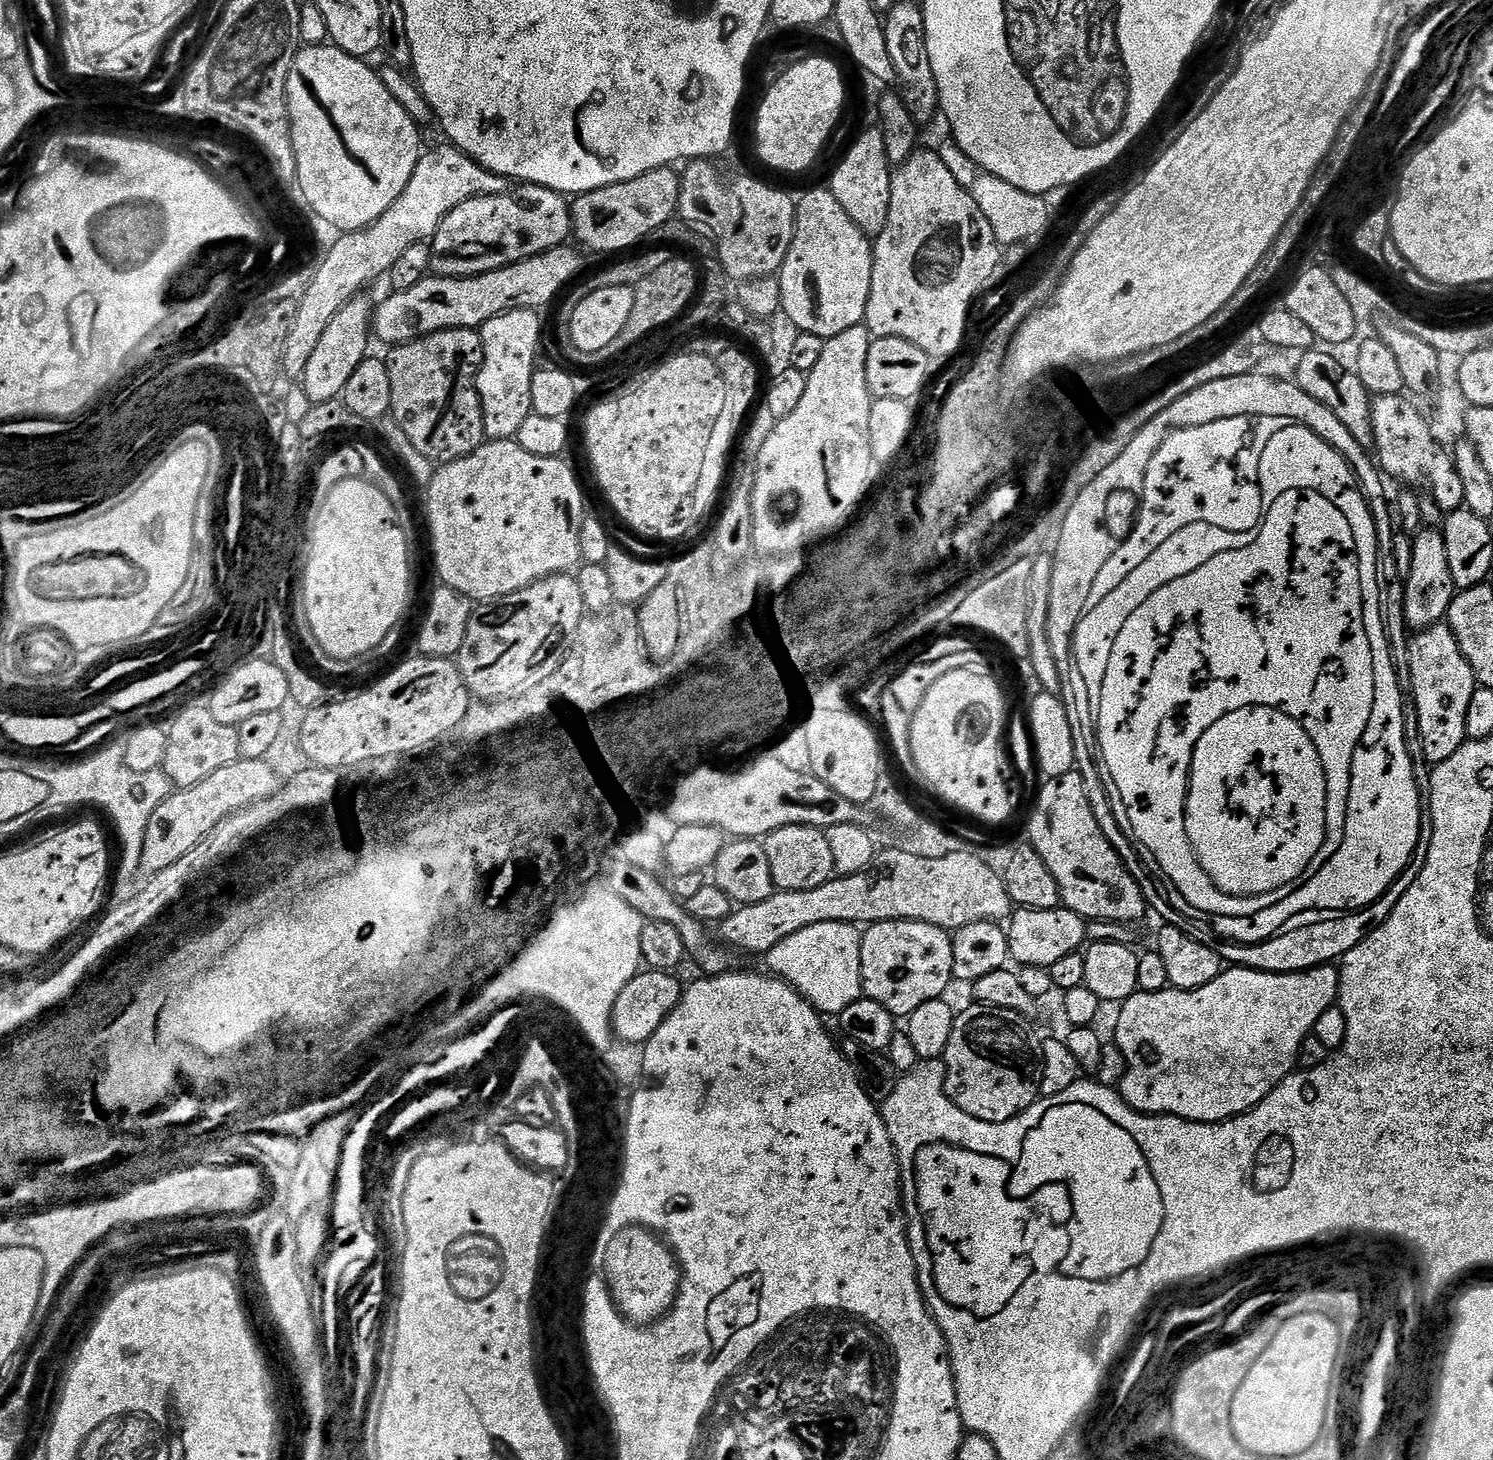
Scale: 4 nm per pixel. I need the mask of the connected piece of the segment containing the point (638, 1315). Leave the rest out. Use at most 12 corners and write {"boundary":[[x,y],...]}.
{"boundary":[[640,1231],[608,1251],[616,1298],[633,1324],[665,1316],[682,1269]]}

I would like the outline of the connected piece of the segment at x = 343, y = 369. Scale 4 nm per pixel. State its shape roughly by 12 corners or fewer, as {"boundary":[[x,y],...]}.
{"boundary":[[372,306],[334,314],[302,379],[309,403],[341,397],[367,359]]}

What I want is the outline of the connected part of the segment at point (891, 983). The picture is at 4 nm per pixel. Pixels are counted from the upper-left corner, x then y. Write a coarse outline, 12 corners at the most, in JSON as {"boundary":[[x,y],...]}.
{"boundary":[[867,925],[864,996],[906,1018],[953,983],[952,936]]}

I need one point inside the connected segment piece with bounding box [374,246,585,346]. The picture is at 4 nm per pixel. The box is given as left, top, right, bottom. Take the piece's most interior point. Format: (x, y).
(438, 303)

